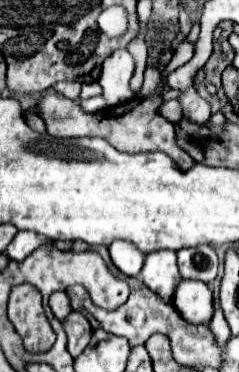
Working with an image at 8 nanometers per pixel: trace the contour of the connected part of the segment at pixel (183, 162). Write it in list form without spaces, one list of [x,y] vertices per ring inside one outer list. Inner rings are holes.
[[[44,94],[38,102],[38,116],[44,120],[46,124],[46,132],[50,136],[58,136],[58,138],[72,138],[72,136],[100,136],[104,140],[108,140],[116,150],[120,152],[128,152],[128,154],[136,154],[136,152],[154,152],[160,150],[164,154],[168,154],[178,166],[180,170],[190,170],[196,162],[190,158],[190,154],[186,154],[182,148],[178,148],[176,138],[174,138],[174,124],[168,122],[158,110],[162,106],[162,96],[160,94],[152,94],[148,98],[132,98],[124,104],[100,110],[96,114],[88,114],[82,110],[78,100],[68,100],[62,94]]]

